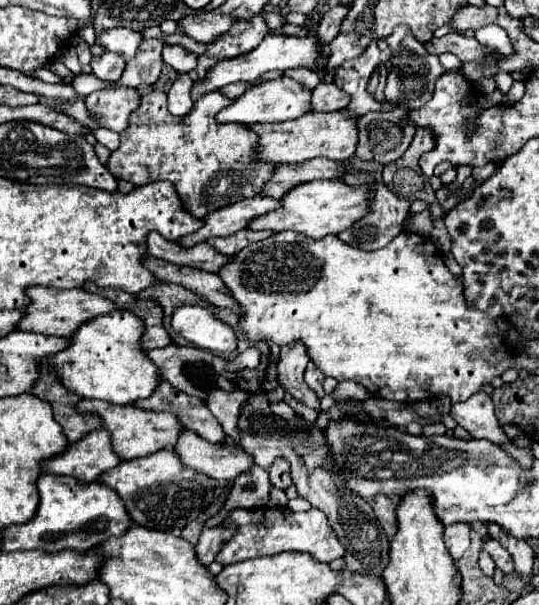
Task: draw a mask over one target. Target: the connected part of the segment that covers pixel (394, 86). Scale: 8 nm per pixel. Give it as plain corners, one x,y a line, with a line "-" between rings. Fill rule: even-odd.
399,25
391,35
375,37
359,57
343,61
343,65
335,69
333,81
351,95
347,111
357,117
369,111
391,111
397,107
419,109
433,97
435,83
445,73
447,69
439,57
429,53
407,25

